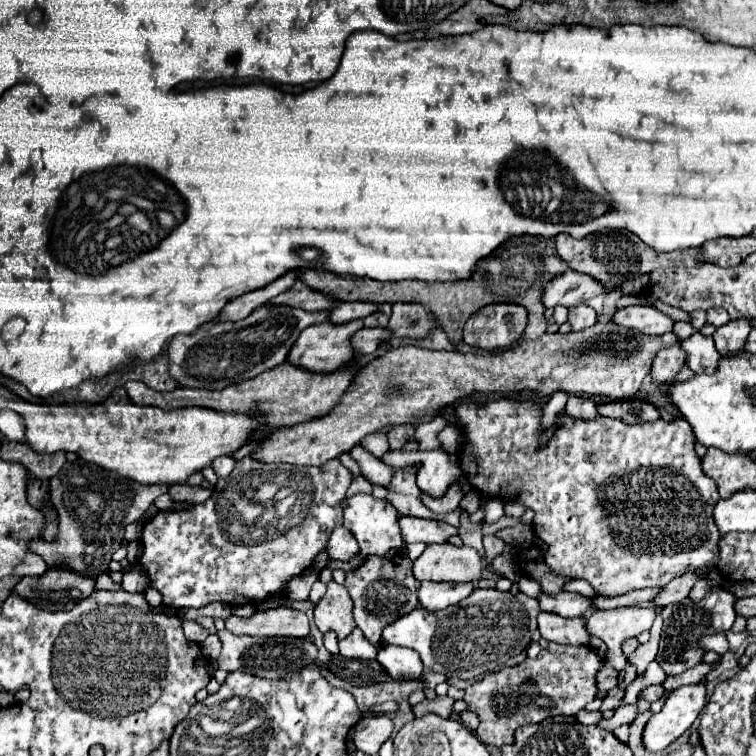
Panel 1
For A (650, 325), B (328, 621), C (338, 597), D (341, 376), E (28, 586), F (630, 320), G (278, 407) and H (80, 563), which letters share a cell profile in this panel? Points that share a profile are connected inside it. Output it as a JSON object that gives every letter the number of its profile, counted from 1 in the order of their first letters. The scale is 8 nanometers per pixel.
{"A":1,"B":2,"C":2,"D":3,"E":4,"F":1,"G":3,"H":5}

